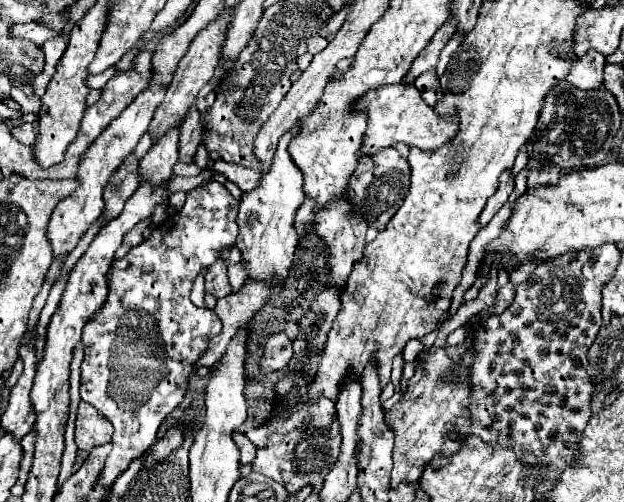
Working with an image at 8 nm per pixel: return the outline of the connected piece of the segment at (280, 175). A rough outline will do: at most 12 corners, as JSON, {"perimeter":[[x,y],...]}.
{"perimeter":[[279,139],[275,159],[239,199],[247,277],[287,271],[303,173]]}

